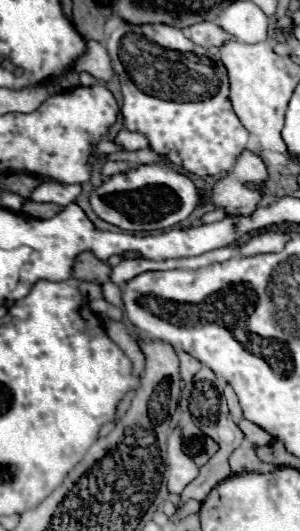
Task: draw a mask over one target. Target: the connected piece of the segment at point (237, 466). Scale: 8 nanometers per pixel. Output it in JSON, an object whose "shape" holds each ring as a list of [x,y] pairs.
{"shape":[[[242,444],[240,448],[236,448],[230,456],[230,468],[232,472],[270,472],[270,470],[276,470],[278,466],[276,464],[268,464],[268,462],[262,462],[254,448],[248,446],[248,444]]]}

